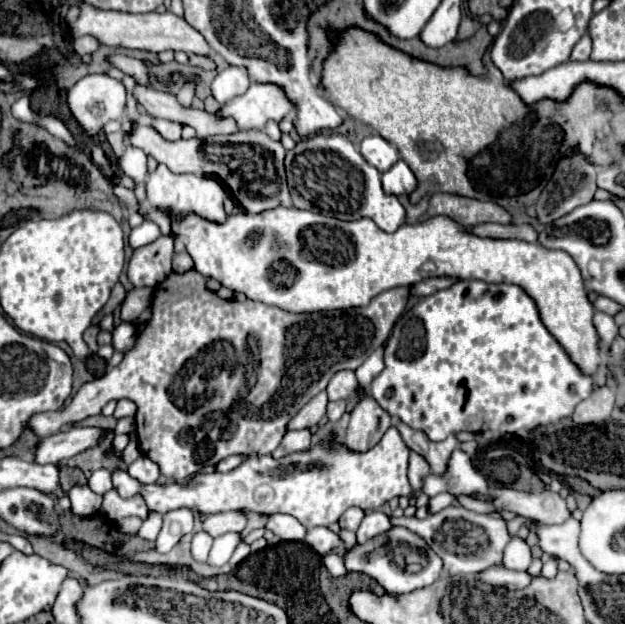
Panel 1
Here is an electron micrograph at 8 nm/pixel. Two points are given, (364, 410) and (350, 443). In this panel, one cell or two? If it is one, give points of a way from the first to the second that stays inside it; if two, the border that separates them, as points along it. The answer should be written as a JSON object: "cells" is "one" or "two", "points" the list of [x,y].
{"cells":"one","points":[[367,428]]}

